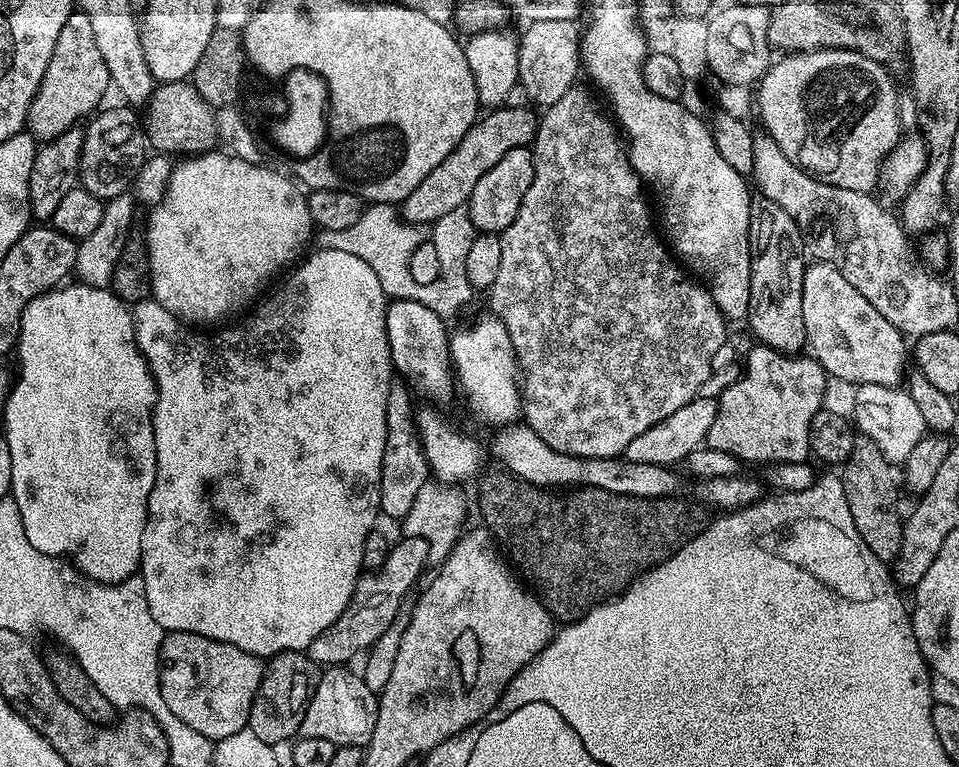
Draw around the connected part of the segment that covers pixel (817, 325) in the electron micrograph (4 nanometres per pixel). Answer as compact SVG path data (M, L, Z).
M819 262L805 267L802 318L809 351L831 379L857 387L882 385L892 388L903 383L908 368L905 337L842 277L840 271Z

